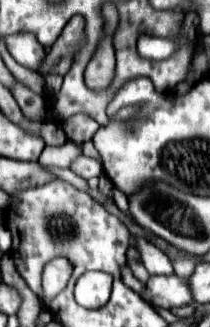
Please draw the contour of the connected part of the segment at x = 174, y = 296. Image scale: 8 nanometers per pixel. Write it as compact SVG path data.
M150 276L142 298L154 308L174 308L192 302L188 282L178 276Z

